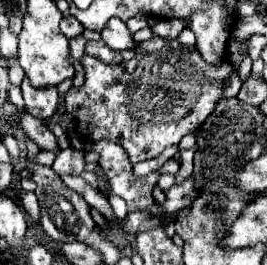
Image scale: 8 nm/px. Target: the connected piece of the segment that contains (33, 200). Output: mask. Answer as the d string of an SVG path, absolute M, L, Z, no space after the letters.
M22 191L19 195L19 200L22 208L25 210L26 214L35 222L40 221L40 205L38 203L38 198L34 192Z

